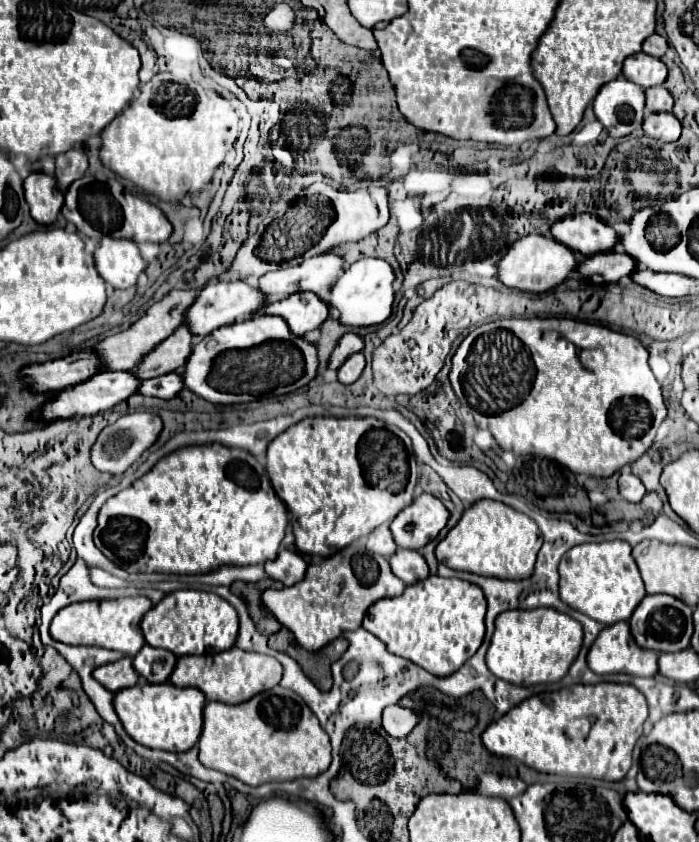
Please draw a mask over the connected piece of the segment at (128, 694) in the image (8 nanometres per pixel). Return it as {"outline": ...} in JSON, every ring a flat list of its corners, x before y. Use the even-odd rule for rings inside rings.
{"outline":[[139,679,137,685,117,691,113,705,127,735,145,747,183,753,189,751,201,735,205,695,199,689,177,689,171,683,153,685]]}

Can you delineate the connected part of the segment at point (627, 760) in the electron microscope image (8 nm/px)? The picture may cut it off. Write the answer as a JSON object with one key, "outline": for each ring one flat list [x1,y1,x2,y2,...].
{"outline":[[597,683,597,685,573,685,573,687,565,687,561,691,553,691,553,693,541,693,541,695,533,695,527,701,523,701,519,707,513,707,507,715,503,715,499,721,491,723,485,731,483,731,483,745,501,757,515,757,521,763,525,763,527,767,533,767,535,771,541,773,555,773,555,775,571,775,571,777,593,777,593,779,603,779,603,781,621,781,629,767,631,767,631,751,637,743,637,739,643,733,643,723,647,721,647,701,645,695,631,687,631,685,619,685,619,683]]}

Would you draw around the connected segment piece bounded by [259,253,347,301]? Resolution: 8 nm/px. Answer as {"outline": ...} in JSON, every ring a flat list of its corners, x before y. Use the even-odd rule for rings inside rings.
{"outline":[[339,253,315,255,303,265,271,271,259,279,259,289,271,299,287,299,299,291,331,291,333,283,347,267]]}

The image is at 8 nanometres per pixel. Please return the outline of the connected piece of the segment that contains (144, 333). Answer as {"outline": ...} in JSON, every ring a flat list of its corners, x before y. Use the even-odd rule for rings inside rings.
{"outline":[[189,289,189,291,171,291,159,303,149,307,147,313,137,323,133,323,129,329,101,341,95,347,95,351,99,351,99,355,103,355,103,369,107,369,107,371,135,369,141,363,143,355,151,353,155,349,155,345,159,345,177,327,181,327,181,323,185,321,185,311,187,311,187,307,191,307,191,303,195,303,197,295,199,295,199,291,193,291,193,289]]}

